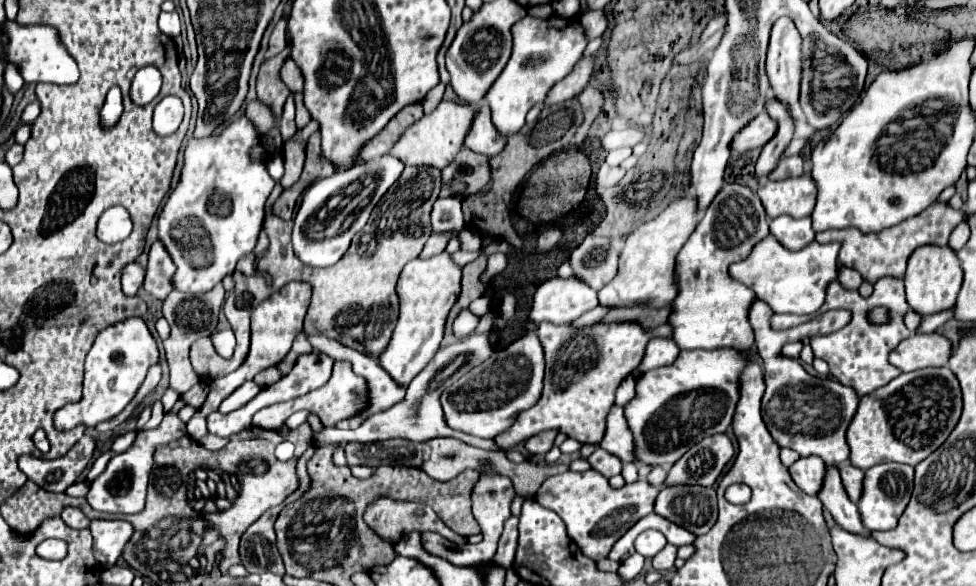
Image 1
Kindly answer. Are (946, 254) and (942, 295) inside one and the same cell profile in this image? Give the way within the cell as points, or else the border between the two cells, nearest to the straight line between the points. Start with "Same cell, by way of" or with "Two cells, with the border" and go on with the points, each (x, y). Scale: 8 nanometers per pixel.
Same cell, by way of (949, 272)

